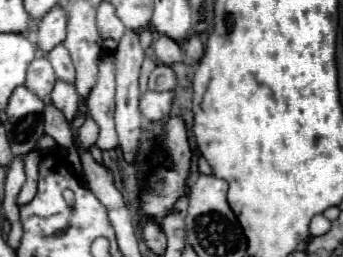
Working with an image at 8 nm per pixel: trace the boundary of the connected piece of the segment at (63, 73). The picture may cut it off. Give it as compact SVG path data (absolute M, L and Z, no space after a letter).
M63 45L53 47L53 49L47 53L47 59L51 61L57 79L65 79L67 83L73 83L73 63L71 63L69 51L67 51Z

